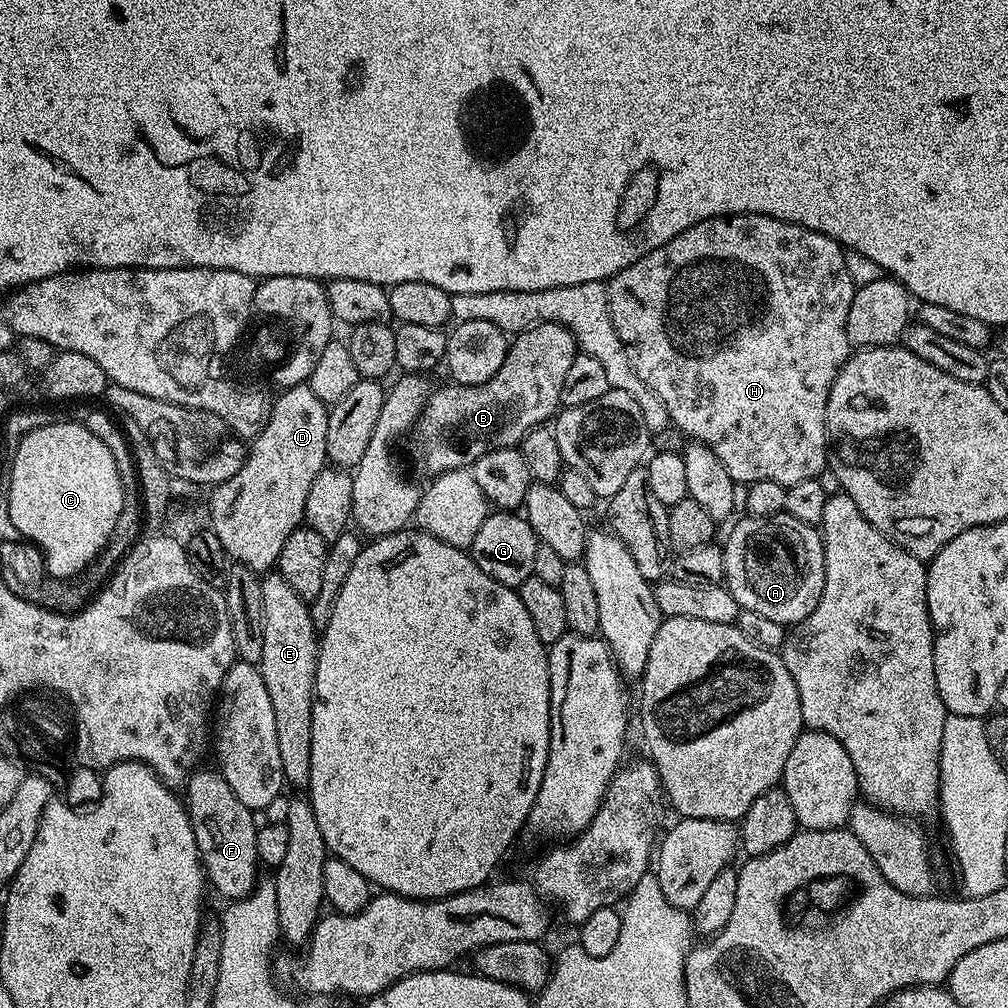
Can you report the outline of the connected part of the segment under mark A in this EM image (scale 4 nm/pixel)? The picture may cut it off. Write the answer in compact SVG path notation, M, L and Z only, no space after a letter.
M786 514L778 516L745 515L732 528L728 541L723 541L724 579L727 590L737 600L740 608L755 610L773 622L785 626L801 624L818 606L826 578L824 538L813 525L798 522Z

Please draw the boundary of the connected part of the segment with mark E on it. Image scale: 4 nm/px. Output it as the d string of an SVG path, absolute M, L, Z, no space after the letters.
M272 570L261 579L262 614L262 658L259 662L262 682L270 693L270 702L274 705L274 726L278 730L278 751L282 757L282 770L285 781L296 790L303 789L310 778L310 730L312 729L312 702L316 699L316 653L318 651L318 630L312 621L309 601L303 600L290 587L290 582L282 578L279 572Z

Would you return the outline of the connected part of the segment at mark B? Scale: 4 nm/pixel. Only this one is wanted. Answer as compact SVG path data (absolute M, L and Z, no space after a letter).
M535 324L509 343L506 362L502 362L502 370L498 370L490 382L482 382L478 386L448 382L445 383L445 388L440 388L437 392L435 389L410 432L410 440L416 443L416 452L420 455L425 470L439 474L455 468L466 468L475 464L487 452L517 447L520 439L531 428L541 427L547 421L544 419L548 415L551 417L561 407L562 381L566 379L566 373L570 371L570 365L574 363L577 354L576 339L570 330L561 324Z

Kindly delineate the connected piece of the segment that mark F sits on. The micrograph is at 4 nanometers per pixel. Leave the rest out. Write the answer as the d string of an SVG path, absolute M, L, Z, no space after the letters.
M197 767L188 777L186 785L186 807L200 851L200 863L204 865L207 883L216 887L218 895L225 896L225 901L228 902L241 900L255 890L258 883L256 871L261 871L262 868L256 845L258 820L252 817L255 816L253 809L238 802L223 771L215 767L204 767Z

